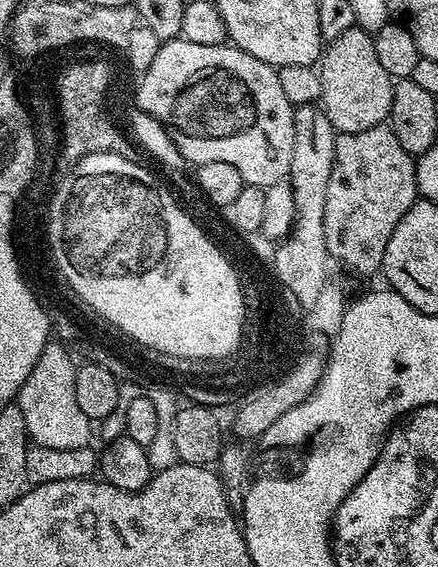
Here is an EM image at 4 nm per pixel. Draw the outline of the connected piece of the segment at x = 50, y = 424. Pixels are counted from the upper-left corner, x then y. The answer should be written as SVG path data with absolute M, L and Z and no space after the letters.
M58 341L47 342L44 350L41 351L40 360L29 374L28 380L18 390L16 405L24 413L26 434L29 440L35 444L46 448L70 450L82 448L89 444L90 427L92 421L87 417L77 404L75 373L77 366L73 364L69 355L66 353L67 348Z

